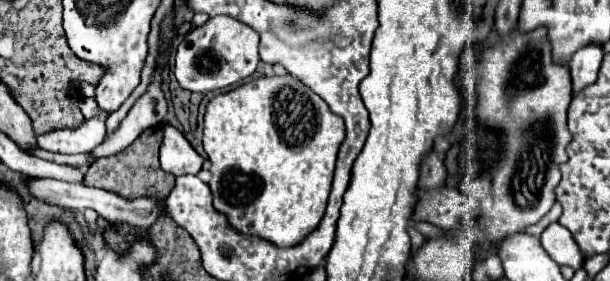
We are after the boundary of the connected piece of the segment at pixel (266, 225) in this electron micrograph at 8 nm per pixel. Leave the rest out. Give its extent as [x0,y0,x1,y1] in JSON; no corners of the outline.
[203,74,345,246]

